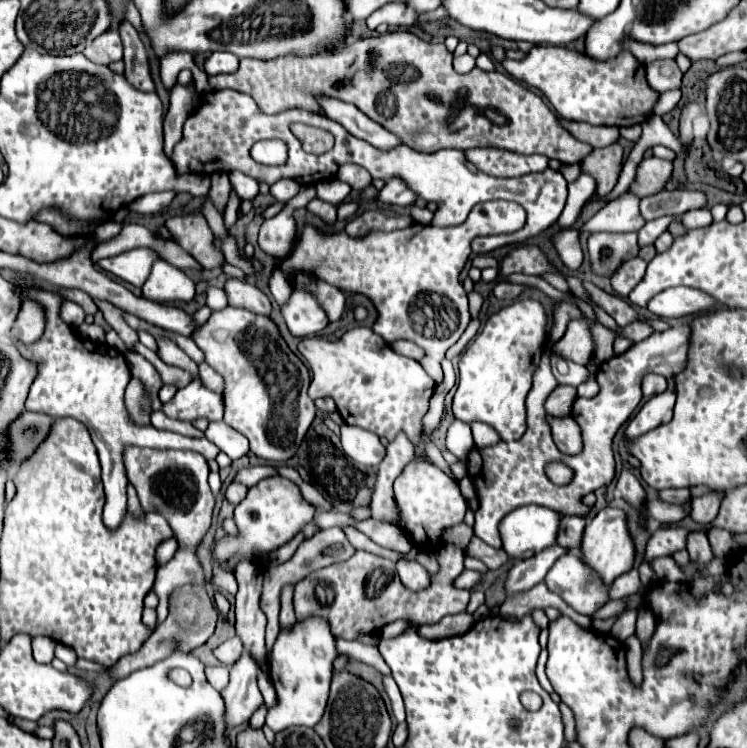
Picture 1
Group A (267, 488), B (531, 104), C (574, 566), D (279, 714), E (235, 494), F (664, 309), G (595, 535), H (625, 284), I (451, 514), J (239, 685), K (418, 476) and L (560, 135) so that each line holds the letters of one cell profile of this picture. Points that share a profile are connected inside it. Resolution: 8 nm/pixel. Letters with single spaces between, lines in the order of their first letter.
A
B L
C
D
E
F
G
H
I K
J

